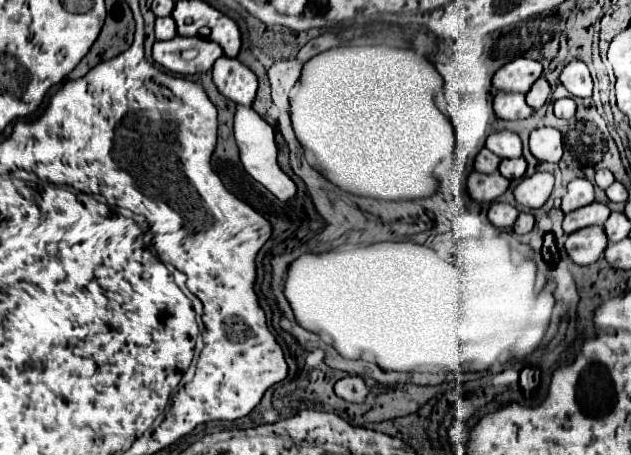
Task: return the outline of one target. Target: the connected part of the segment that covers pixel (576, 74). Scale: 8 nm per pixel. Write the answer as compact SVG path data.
M572 60L560 74L560 82L564 88L580 98L590 98L592 96L592 78L588 72L588 66L580 60Z

